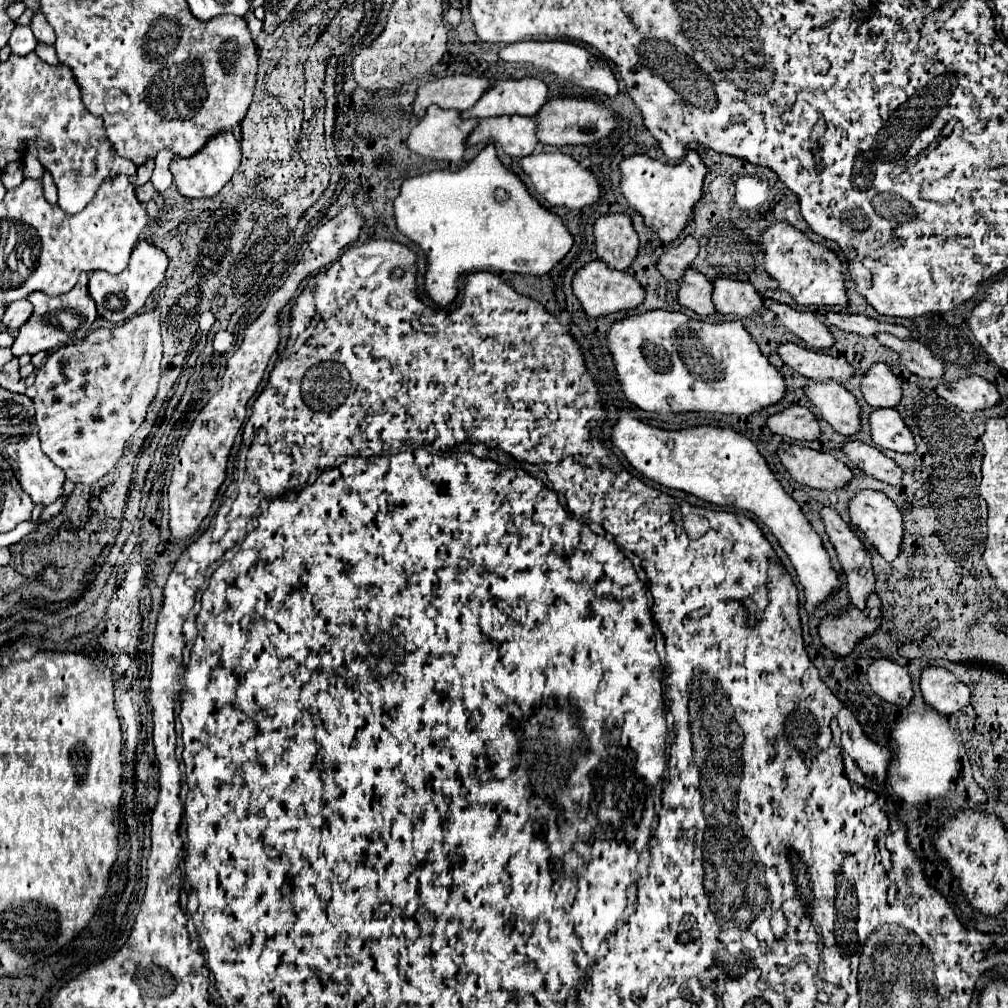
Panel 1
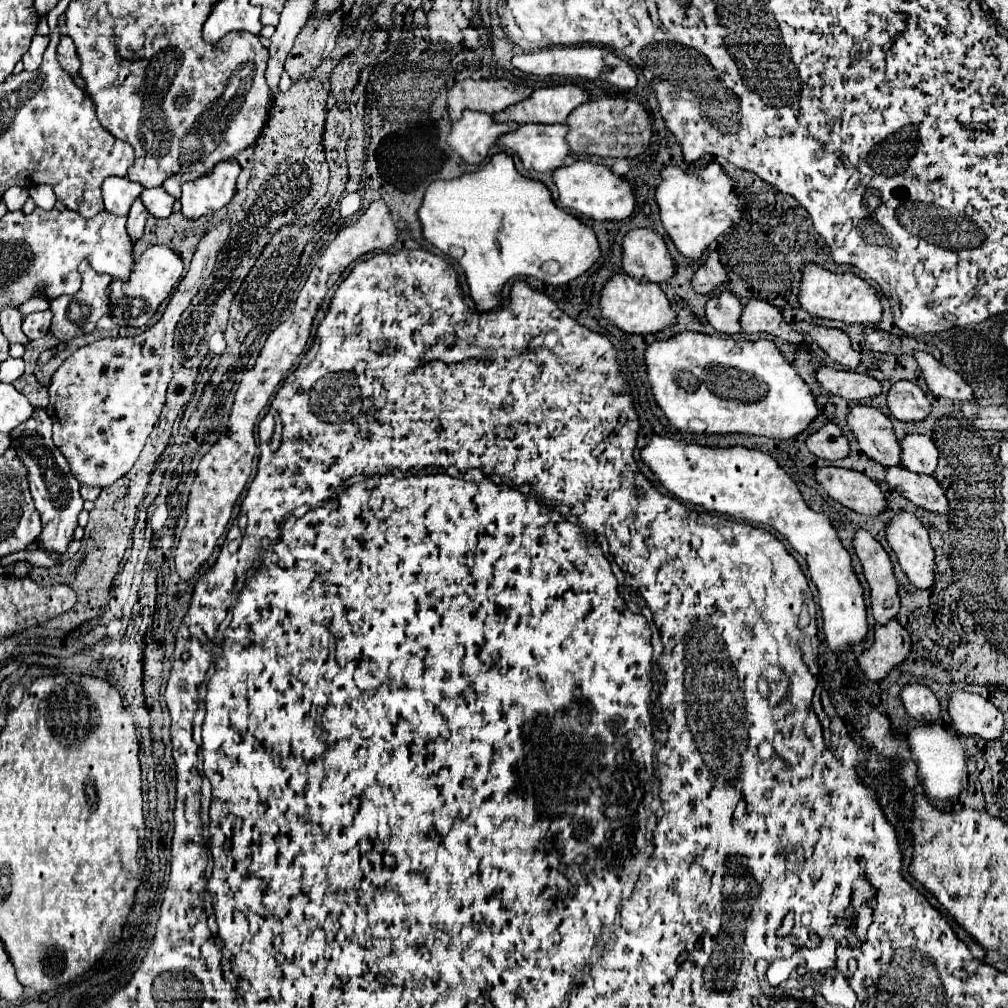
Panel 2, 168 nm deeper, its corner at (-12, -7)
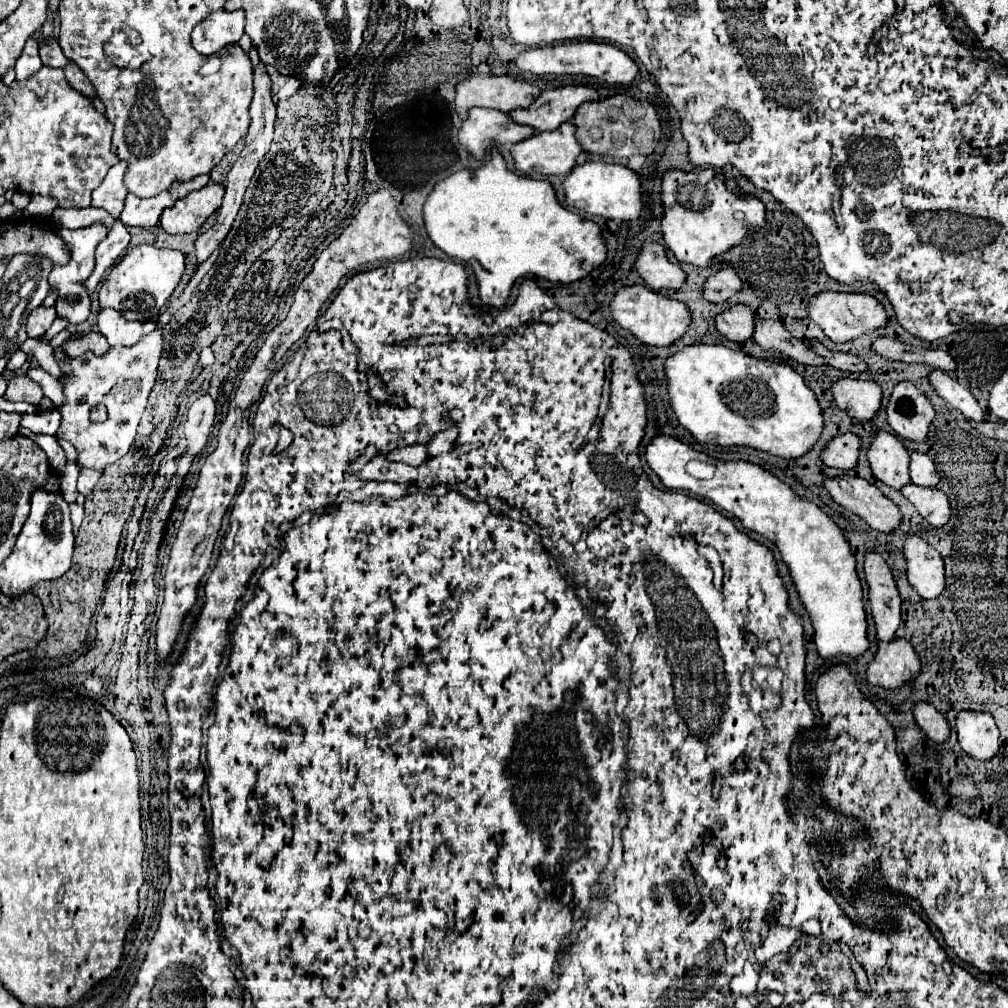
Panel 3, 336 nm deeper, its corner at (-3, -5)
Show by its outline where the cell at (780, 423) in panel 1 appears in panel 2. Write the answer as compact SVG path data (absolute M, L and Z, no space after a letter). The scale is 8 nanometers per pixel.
M827 423L815 435L811 435L807 439L807 447L811 453L827 461L839 461L851 453L849 439L843 435L841 427L835 423Z

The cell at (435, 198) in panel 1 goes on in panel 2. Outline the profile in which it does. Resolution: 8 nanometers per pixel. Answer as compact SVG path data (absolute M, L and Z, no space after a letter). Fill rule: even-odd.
M503 151L493 155L479 171L449 181L433 181L423 197L419 219L431 245L443 253L451 247L465 251L459 265L467 275L471 299L481 313L499 303L503 285L511 277L531 275L551 285L563 285L583 275L601 257L595 231L559 209L541 181L519 175L513 159ZM547 261L557 261L561 271L557 275L545 273L541 267Z

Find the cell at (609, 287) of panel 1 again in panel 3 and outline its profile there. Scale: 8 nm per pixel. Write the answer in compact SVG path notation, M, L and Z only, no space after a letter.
M630 285L630 287L616 289L616 293L610 301L610 313L622 329L634 333L646 345L658 345L658 347L672 345L678 337L684 335L684 331L690 323L688 307L682 301L670 299L644 285Z

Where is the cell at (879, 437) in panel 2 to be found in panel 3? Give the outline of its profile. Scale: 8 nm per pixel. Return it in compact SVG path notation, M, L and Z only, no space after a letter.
M872 429L866 455L874 477L882 483L890 485L892 489L900 489L902 485L910 483L908 451L902 447L896 435L882 429Z

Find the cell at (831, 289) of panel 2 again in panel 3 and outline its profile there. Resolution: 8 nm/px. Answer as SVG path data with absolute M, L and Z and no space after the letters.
M820 291L808 303L808 317L820 325L820 329L838 343L860 337L866 331L886 325L888 317L884 307L870 293L838 293L838 291Z

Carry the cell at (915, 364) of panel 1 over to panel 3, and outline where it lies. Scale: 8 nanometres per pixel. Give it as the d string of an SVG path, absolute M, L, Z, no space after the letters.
M932 371L928 373L928 381L934 387L934 391L954 409L958 409L962 415L970 417L974 411L974 421L984 421L984 411L980 409L976 397L970 393L970 389L962 387L954 377L950 377L946 371Z

